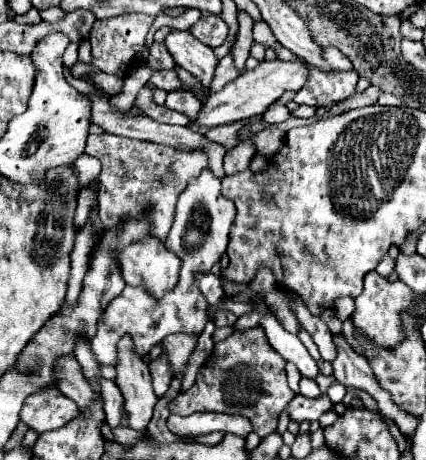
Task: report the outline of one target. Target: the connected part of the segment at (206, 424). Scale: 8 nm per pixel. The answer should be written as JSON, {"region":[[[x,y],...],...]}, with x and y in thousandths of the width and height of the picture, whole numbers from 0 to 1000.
{"region":[[[481,898],[481,902],[444,902],[444,907],[399,900],[392,911],[392,928],[415,950],[444,950],[444,959],[467,946],[500,941],[500,937],[547,941],[547,946],[566,946],[566,950],[589,941],[585,911],[523,902],[523,898]]]}

